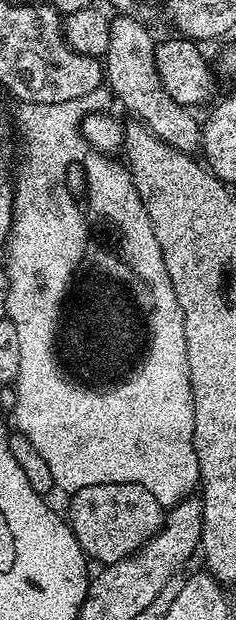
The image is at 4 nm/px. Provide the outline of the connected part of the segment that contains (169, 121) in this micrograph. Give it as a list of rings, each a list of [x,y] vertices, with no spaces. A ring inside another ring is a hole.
[[[120,16],[116,21],[113,19],[109,23],[109,46],[102,55],[102,67],[107,87],[112,87],[113,94],[132,111],[135,119],[139,120],[141,124],[146,125],[162,142],[166,142],[182,152],[195,153],[202,144],[201,121],[199,119],[196,121],[188,113],[191,111],[185,105],[174,102],[174,98],[170,98],[170,94],[166,94],[162,82],[158,78],[158,68],[154,62],[156,46],[157,41],[155,39],[152,40],[151,34],[144,29],[142,21],[135,20],[132,16]]]

